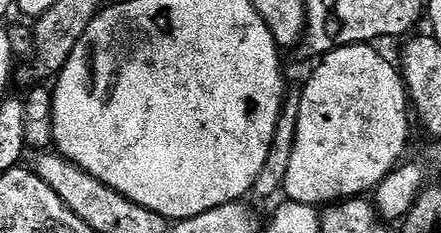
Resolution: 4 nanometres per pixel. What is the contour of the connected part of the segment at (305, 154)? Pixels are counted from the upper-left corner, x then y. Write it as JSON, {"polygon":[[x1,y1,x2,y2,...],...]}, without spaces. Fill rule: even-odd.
{"polygon":[[350,44,344,48,334,48,318,61,315,73,307,80,307,85,301,88,303,97,301,98,301,110,297,118,297,142,293,146,293,159,289,162,289,174,285,174,285,182,282,191,286,199,302,204,313,204,316,206,330,206,340,200,350,200,362,197,364,194,374,193,379,183,395,168,398,168,404,159,403,151,407,148,407,112,409,116,409,97,407,95,407,85,398,67,395,68,378,52,378,47,371,44]]}

